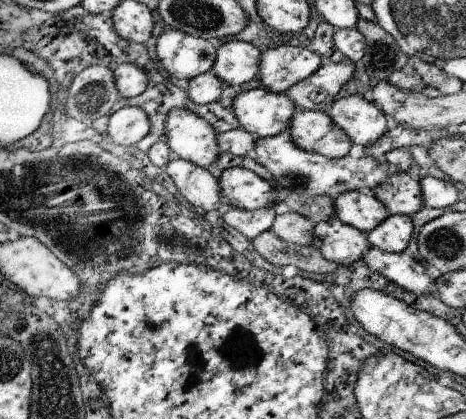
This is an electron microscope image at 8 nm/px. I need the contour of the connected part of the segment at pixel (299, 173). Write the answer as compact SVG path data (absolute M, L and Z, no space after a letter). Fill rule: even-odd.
M290 131L278 133L274 137L258 138L250 156L258 165L268 169L268 174L272 173L269 181L274 189L279 189L284 194L291 190L311 198L326 195L337 198L350 191L369 192L374 187L381 187L384 181L388 181L388 175L395 170L388 161L380 164L372 157L353 159L345 156L341 159L327 159L322 155L302 150L294 144Z

